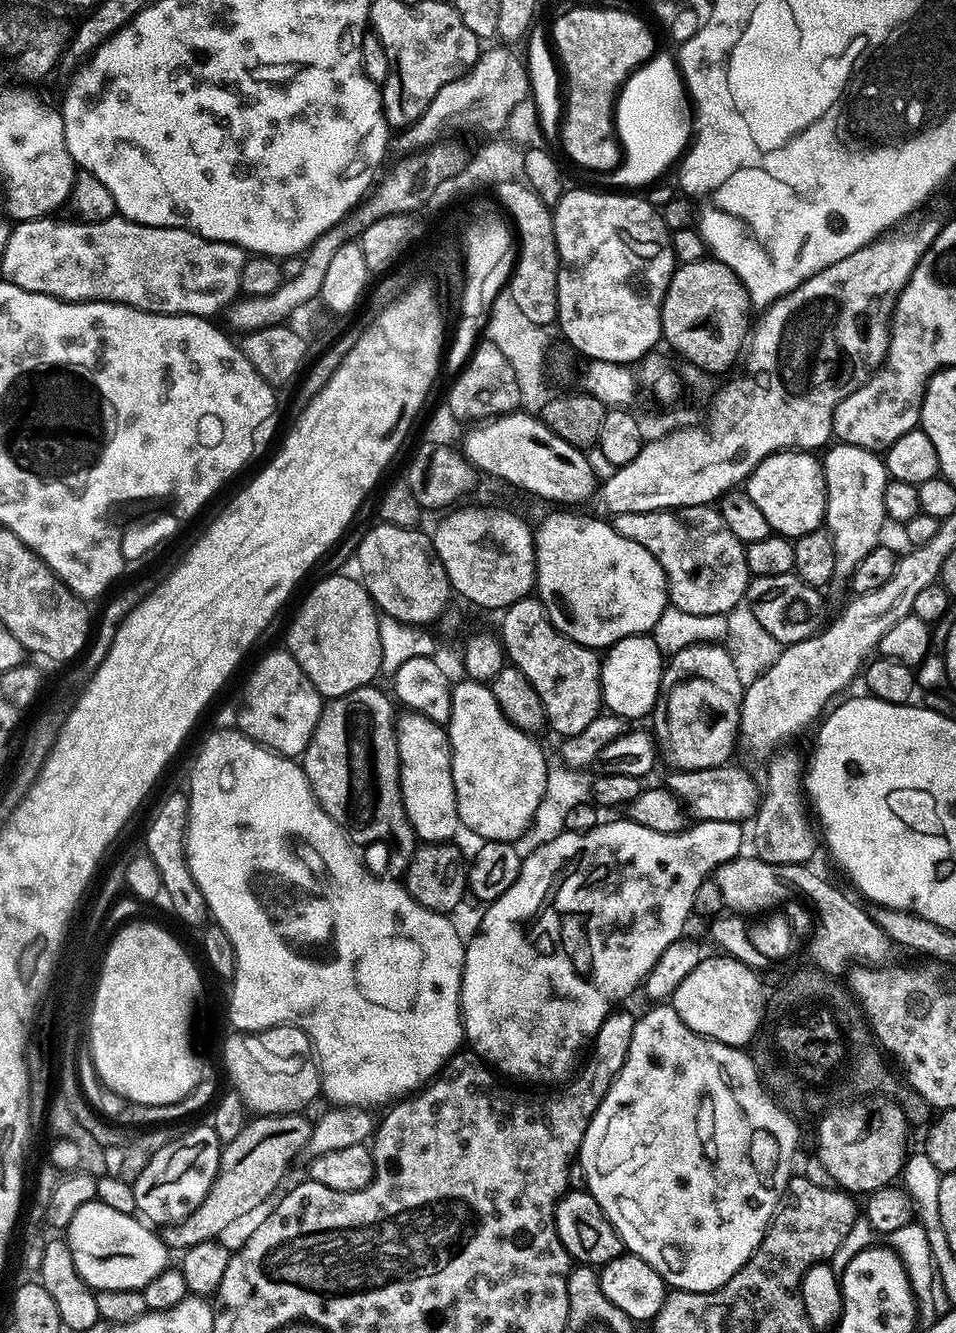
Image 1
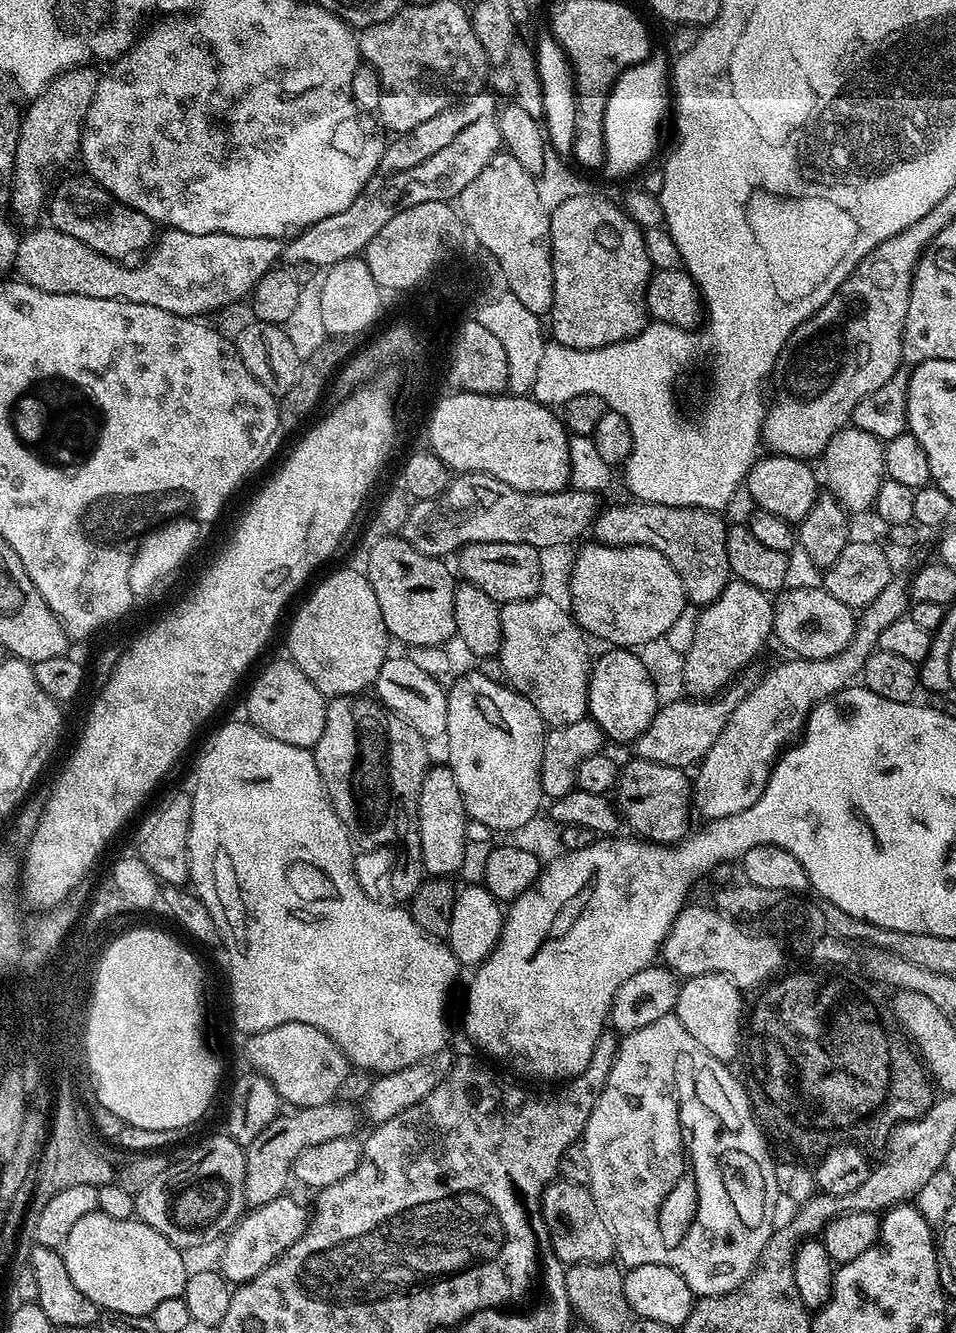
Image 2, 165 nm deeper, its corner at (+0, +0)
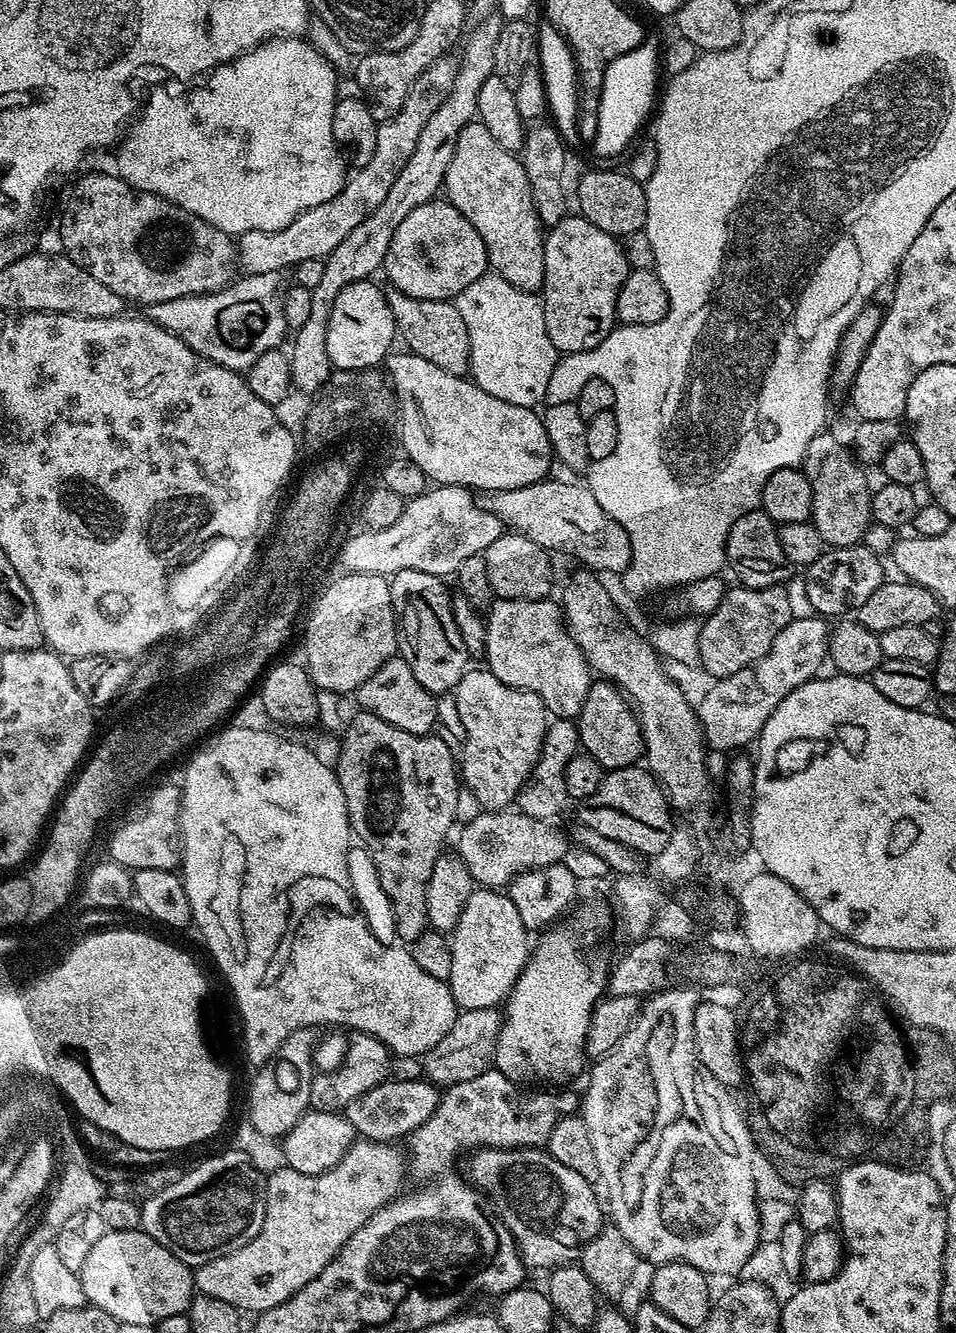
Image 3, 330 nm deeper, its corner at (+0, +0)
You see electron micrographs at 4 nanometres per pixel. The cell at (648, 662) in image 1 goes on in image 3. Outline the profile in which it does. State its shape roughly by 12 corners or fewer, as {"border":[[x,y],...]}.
{"border":[[593,679],[578,717],[580,747],[630,768],[644,735],[615,684]]}

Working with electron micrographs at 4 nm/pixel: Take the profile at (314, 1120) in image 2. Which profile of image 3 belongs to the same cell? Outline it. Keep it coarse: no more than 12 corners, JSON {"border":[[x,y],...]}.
{"border":[[390,1078],[346,1109],[359,1137],[405,1139],[437,1109],[428,1080]]}

